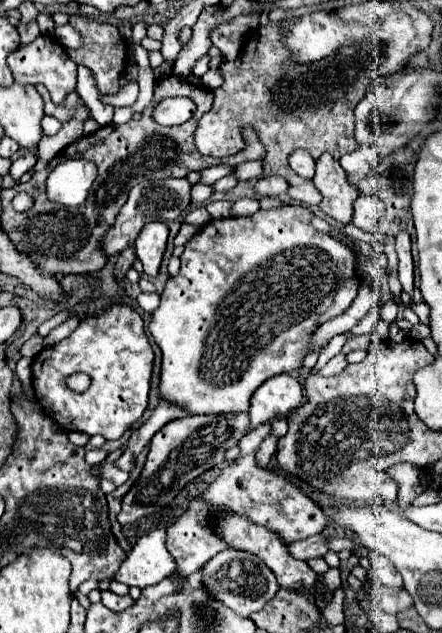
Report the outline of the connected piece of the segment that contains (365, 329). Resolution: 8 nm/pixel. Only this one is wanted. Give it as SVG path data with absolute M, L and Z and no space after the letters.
M374 307L370 309L370 312L358 322L354 328L348 330L346 334L348 334L348 338L352 338L352 336L360 336L363 334L371 333L374 328L377 326L378 322L381 320L380 317L380 307Z

